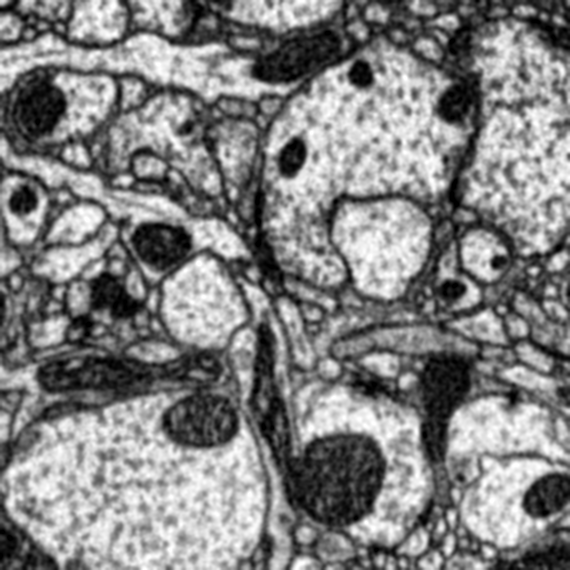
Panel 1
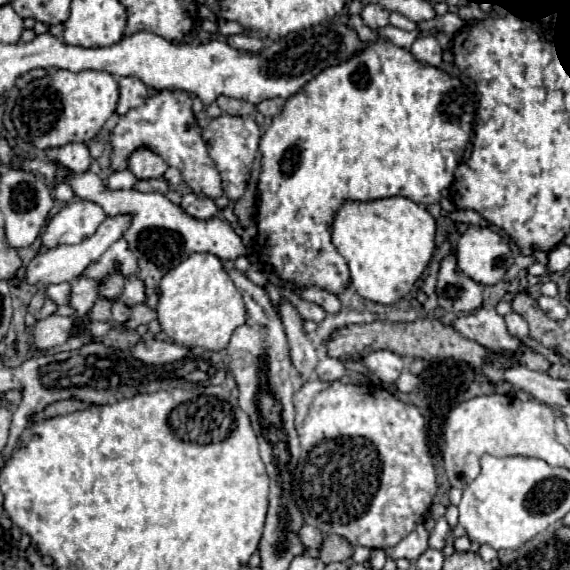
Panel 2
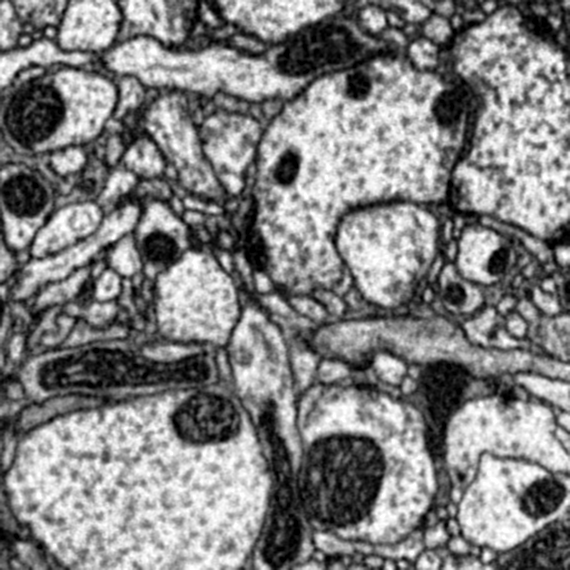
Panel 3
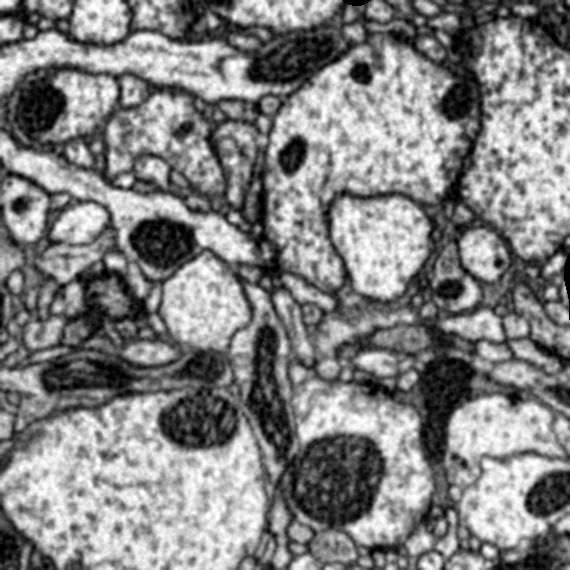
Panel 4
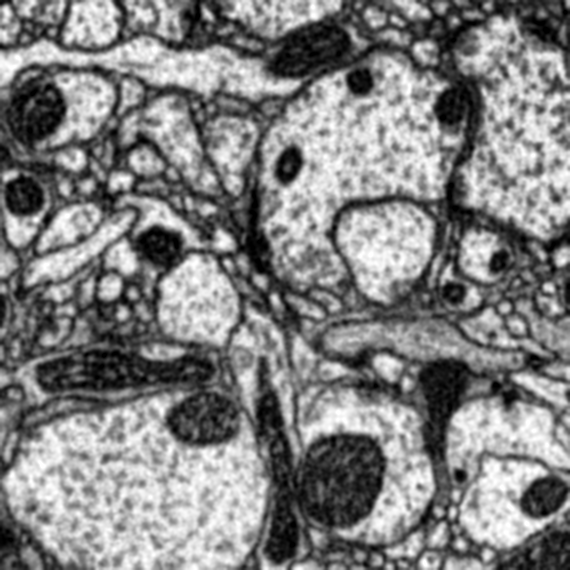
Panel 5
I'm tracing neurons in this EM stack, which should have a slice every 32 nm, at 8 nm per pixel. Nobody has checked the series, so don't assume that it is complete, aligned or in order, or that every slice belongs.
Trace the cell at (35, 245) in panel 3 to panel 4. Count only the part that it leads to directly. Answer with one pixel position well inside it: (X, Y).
(79, 224)

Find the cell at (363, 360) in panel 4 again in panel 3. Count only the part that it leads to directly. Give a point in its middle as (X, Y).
(389, 368)

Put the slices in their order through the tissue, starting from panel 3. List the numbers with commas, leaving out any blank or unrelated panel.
3, 5, 2, 1, 4

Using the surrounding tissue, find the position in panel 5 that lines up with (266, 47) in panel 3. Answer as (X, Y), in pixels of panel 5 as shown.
(266, 47)

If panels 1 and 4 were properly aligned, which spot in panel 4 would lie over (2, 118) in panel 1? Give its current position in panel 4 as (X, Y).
(2, 118)

